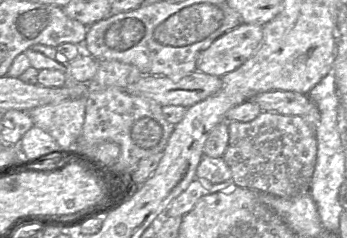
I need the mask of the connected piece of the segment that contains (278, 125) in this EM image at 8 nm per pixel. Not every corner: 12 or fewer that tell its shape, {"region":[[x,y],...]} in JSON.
{"region":[[301,116],[227,122],[235,186],[309,193],[317,157]]}

